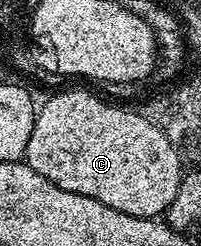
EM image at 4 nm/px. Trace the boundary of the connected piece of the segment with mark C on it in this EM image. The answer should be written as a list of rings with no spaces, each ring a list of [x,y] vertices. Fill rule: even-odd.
[[[59,91],[41,103],[25,161],[69,193],[93,197],[109,209],[146,219],[167,212],[185,174],[179,152],[157,125],[149,125],[138,110],[114,107],[87,91]]]

